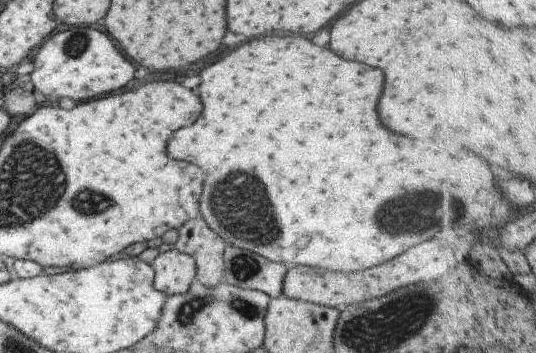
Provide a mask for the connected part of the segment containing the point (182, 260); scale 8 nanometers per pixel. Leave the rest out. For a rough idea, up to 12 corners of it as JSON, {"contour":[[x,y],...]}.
{"contour":[[175,249],[150,266],[153,288],[167,296],[185,292],[195,261]]}

